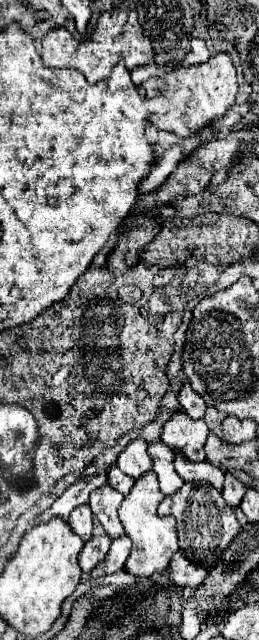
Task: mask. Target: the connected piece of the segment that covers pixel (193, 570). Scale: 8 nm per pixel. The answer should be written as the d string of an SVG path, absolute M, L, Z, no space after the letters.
M178 550L176 556L172 558L172 564L170 564L170 580L178 586L188 586L188 588L196 588L204 576L208 574L206 568L202 568L200 564L188 560L186 556L182 556L182 552Z

